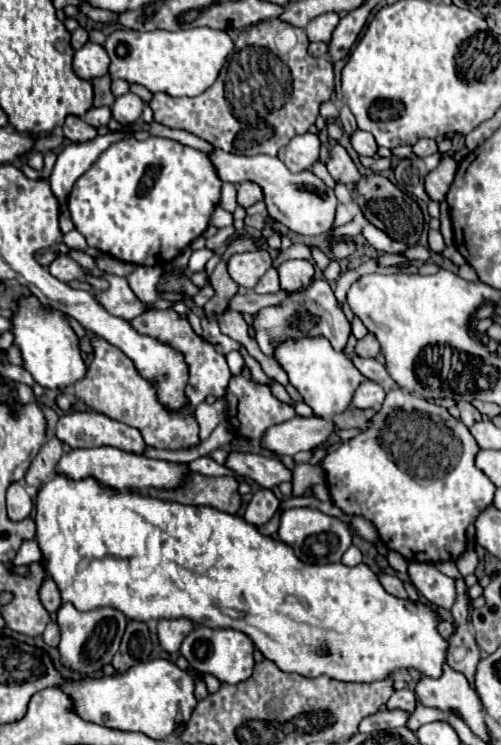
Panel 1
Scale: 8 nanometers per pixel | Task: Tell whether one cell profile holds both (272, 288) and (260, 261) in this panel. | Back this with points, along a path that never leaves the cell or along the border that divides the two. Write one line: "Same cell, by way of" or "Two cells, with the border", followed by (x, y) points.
Two cells, with the border (254, 289), (256, 287), (256, 284), (260, 281), (260, 278), (262, 278), (262, 276), (264, 276), (264, 274), (272, 267)

